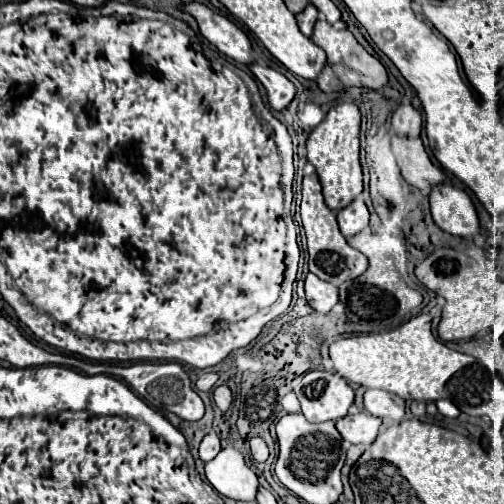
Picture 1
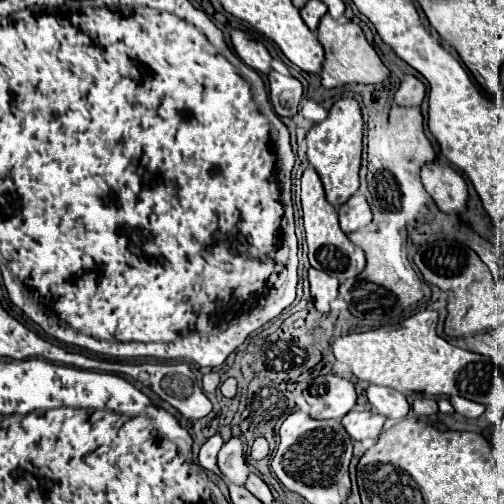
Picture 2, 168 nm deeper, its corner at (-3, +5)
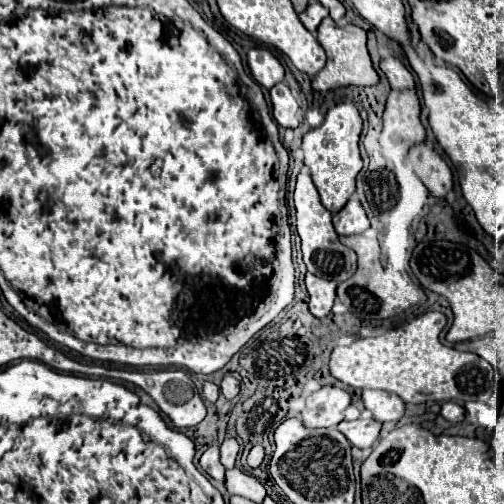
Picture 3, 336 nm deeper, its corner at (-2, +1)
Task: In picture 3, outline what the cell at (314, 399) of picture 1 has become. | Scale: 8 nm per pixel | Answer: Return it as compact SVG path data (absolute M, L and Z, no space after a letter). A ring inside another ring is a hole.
M322 386L306 398L302 422L306 428L338 426L344 420L344 410L350 404L350 394L336 386Z

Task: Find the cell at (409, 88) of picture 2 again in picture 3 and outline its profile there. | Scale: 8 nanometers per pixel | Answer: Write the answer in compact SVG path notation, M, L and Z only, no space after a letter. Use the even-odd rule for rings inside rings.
M382 58L380 60L380 70L386 74L392 88L396 88L396 90L414 88L412 74L406 70L406 66L398 58Z

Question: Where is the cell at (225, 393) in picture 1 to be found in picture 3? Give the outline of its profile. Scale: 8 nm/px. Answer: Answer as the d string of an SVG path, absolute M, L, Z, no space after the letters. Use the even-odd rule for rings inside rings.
M224 376L222 384L220 384L220 392L222 392L228 400L232 400L232 398L236 398L236 394L240 392L240 382L238 382L234 376Z

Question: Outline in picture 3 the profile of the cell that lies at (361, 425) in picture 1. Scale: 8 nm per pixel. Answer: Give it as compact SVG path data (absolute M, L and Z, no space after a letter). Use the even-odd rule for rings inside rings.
M358 418L352 422L340 422L338 430L356 446L356 448L370 448L376 444L380 434L380 422L374 418Z

